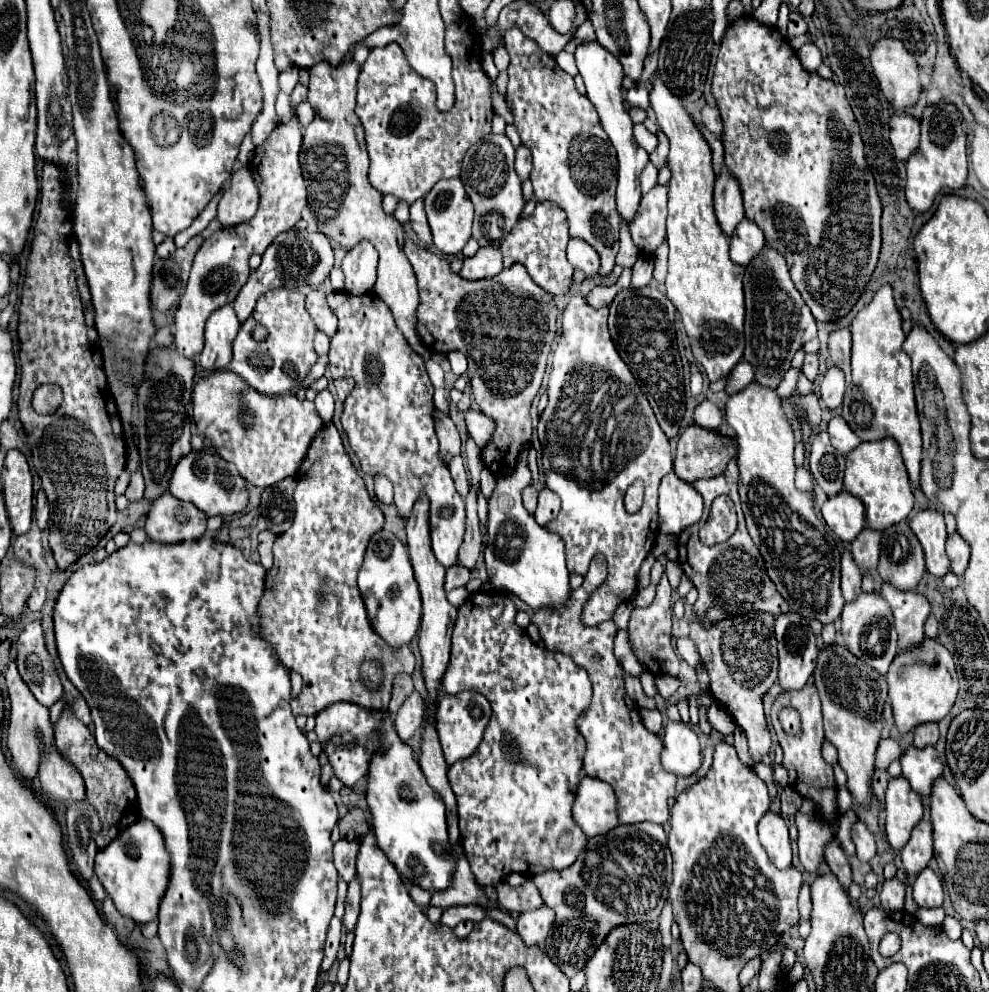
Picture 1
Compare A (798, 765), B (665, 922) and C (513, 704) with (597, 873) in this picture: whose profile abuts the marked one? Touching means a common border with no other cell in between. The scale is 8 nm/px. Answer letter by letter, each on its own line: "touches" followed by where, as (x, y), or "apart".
A: apart
B: touches (661, 910)
C: touches (567, 866)

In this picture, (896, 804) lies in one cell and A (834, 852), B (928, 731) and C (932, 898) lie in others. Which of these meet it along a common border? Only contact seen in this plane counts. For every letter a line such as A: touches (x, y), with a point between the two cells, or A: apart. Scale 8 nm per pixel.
A: apart
B: apart
C: apart

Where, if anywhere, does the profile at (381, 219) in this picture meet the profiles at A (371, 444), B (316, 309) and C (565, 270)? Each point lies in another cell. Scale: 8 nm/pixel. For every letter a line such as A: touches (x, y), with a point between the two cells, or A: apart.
A: touches (397, 326)
B: apart
C: apart

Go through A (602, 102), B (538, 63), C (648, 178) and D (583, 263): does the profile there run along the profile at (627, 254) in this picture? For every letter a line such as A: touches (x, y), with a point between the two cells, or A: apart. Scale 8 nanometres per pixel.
A: touches (624, 221)
B: touches (618, 241)
C: apart
D: apart

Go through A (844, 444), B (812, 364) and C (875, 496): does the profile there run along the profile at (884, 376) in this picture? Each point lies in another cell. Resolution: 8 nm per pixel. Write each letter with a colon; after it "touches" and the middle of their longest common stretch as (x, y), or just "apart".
A: touches (851, 428)
B: apart
C: touches (901, 455)

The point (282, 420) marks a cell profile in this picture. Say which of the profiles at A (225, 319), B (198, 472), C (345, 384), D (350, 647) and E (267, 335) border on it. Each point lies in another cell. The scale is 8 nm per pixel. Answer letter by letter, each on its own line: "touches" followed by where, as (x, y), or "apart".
A: touches (217, 370)
B: touches (232, 464)
C: apart
D: touches (306, 452)
E: touches (255, 388)

